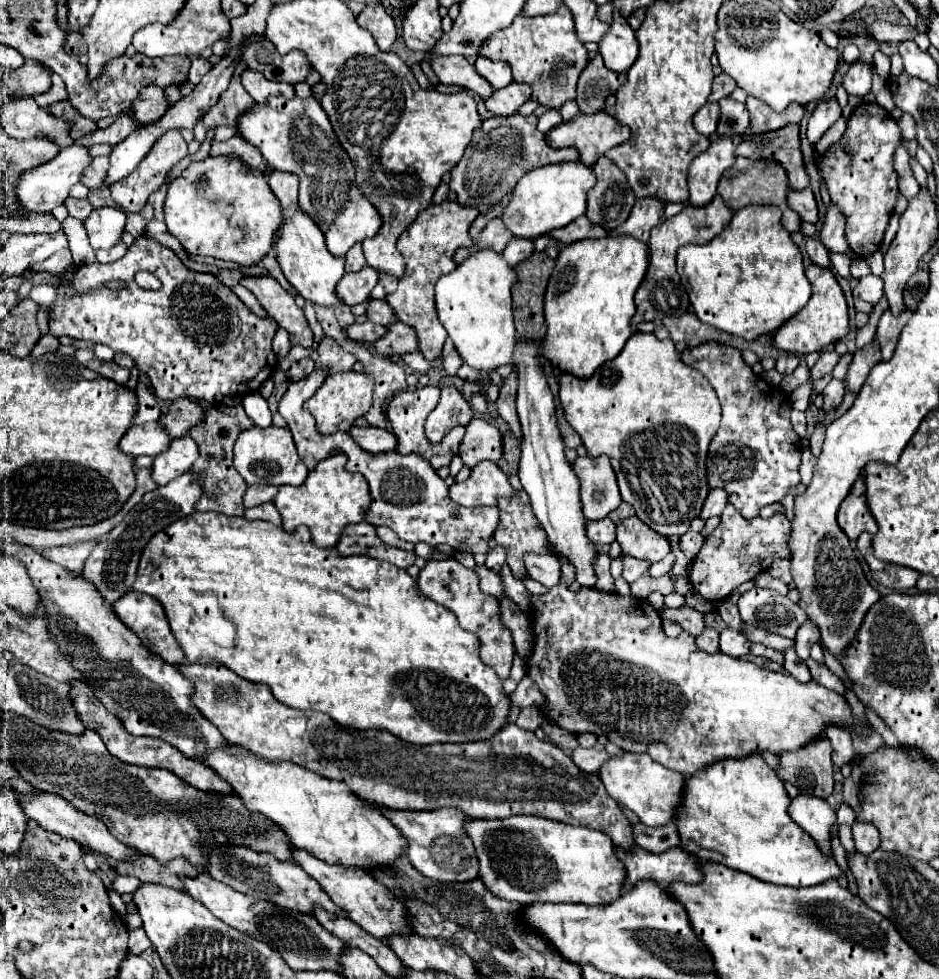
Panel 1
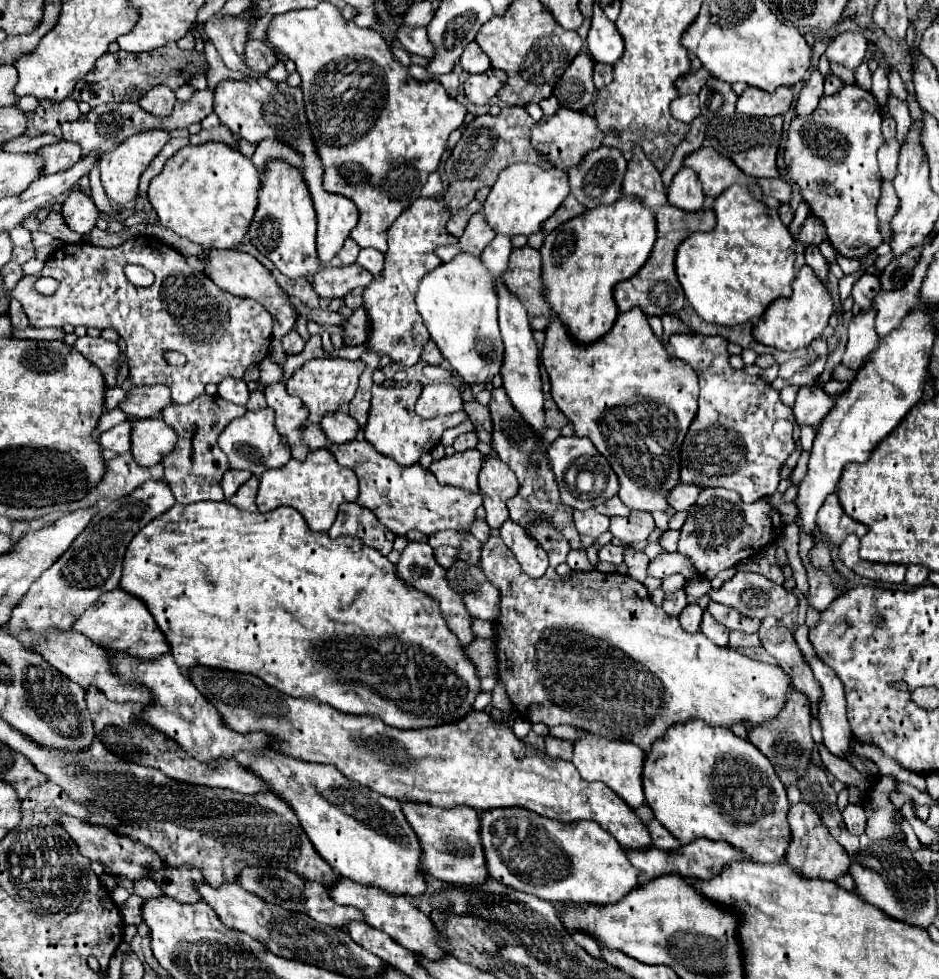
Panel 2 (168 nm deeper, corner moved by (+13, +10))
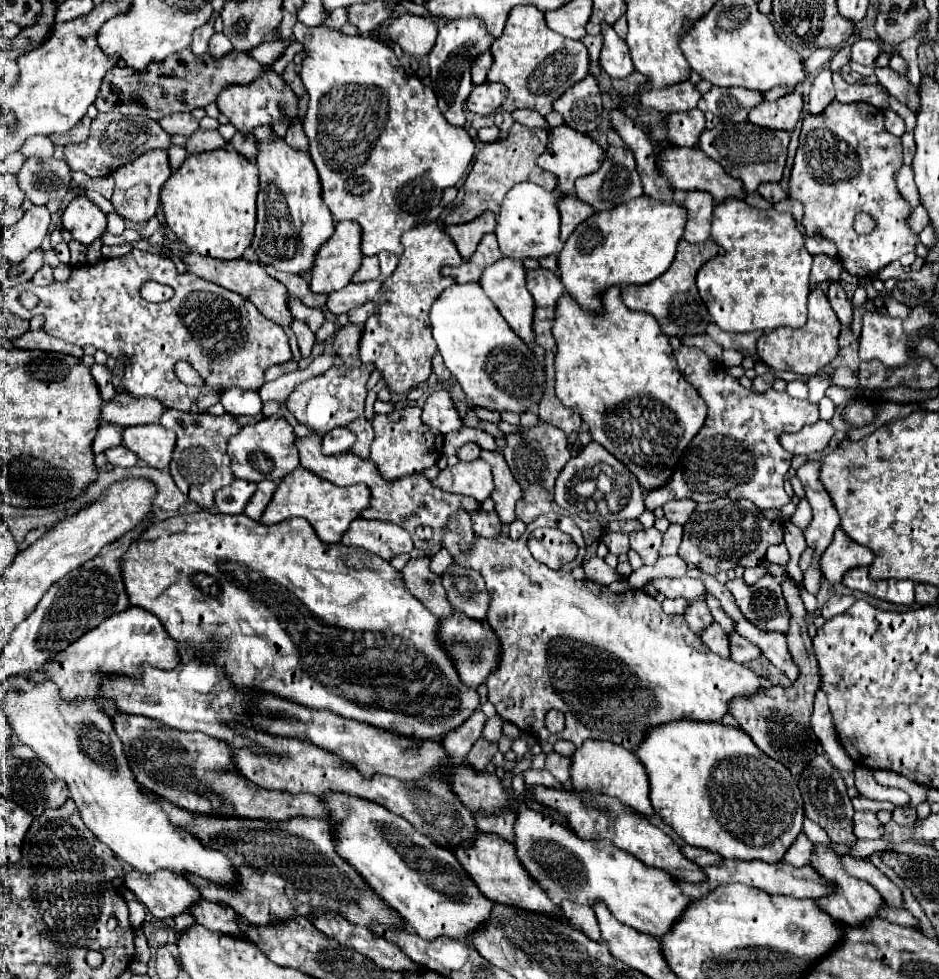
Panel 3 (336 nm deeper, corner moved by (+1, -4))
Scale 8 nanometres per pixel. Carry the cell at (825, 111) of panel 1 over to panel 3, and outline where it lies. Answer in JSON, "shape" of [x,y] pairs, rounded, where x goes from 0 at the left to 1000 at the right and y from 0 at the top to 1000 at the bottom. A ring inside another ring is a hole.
{"shape":[[[875,70],[871,79],[865,85],[863,93],[863,103],[860,103],[860,113],[863,115],[875,115],[878,109],[888,101],[888,87],[886,87],[886,73]]]}

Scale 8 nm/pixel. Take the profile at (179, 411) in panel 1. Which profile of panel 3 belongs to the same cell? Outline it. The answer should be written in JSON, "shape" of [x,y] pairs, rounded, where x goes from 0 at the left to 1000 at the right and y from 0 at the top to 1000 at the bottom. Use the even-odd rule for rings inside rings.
{"shape":[[[124,401],[109,416],[109,428],[113,432],[124,432],[130,436],[138,434],[155,434],[166,432],[168,424],[173,424],[175,416],[168,408],[147,408],[138,401]]]}

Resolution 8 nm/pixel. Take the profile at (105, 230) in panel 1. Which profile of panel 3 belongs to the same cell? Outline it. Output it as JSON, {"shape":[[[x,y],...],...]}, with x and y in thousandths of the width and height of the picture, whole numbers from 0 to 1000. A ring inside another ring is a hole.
{"shape":[[[79,201],[66,218],[66,232],[89,250],[96,250],[113,236],[113,220],[92,201]]]}

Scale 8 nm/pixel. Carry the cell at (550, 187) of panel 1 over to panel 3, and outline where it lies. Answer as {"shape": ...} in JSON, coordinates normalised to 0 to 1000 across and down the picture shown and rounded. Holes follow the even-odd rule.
{"shape":[[[554,187],[545,191],[535,207],[535,216],[530,220],[528,230],[528,242],[532,248],[532,256],[537,263],[545,265],[577,265],[584,260],[594,260],[599,256],[599,246],[594,242],[596,238],[596,220],[592,211],[594,199],[581,197],[577,191],[569,187]]]}

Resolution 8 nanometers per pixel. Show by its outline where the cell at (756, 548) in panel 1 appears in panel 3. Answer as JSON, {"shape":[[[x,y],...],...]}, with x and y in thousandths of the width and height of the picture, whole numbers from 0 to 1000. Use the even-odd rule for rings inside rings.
{"shape":[[[763,510],[758,514],[743,514],[733,534],[728,536],[728,549],[722,567],[748,581],[750,585],[777,583],[784,579],[805,579],[814,569],[818,557],[833,555],[833,536],[820,532],[797,510]]]}

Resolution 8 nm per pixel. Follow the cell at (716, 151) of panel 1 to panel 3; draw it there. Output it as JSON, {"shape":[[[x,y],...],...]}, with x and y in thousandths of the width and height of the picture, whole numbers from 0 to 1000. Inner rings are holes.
{"shape":[[[735,195],[731,199],[728,211],[733,213],[733,228],[728,236],[728,244],[733,248],[750,248],[756,242],[756,226],[758,226],[758,201],[754,197]]]}

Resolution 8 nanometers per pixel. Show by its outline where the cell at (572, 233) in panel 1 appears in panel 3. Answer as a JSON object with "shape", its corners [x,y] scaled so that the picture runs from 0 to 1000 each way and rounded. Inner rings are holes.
{"shape":[[[609,199],[594,203],[594,216],[596,216],[596,244],[599,246],[603,246],[607,242],[607,238],[622,224],[633,220],[633,213],[626,207],[622,207]]]}

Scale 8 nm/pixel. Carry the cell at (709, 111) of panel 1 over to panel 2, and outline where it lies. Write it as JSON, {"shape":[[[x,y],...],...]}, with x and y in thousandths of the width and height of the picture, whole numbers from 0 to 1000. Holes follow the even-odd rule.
{"shape":[[[724,97],[714,107],[716,117],[726,126],[737,126],[745,117],[743,97]]]}

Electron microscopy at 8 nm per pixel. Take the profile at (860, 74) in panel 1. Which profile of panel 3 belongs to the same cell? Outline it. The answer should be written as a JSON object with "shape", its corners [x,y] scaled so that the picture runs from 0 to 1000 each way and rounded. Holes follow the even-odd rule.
{"shape":[[[912,42],[907,46],[907,62],[916,66],[931,66],[937,56],[937,46],[933,42]]]}

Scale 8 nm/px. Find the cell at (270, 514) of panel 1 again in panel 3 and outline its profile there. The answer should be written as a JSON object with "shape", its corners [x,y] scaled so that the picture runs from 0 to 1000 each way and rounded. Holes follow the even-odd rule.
{"shape":[[[279,491],[279,493],[275,493],[271,506],[266,508],[266,512],[264,512],[262,520],[260,520],[260,526],[264,526],[266,530],[275,532],[279,528],[281,520],[283,520],[283,516],[288,514],[292,499],[294,499],[292,491]]]}

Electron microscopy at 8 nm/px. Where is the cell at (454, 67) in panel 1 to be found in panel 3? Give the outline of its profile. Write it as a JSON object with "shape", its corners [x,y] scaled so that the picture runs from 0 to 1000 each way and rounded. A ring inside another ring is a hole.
{"shape":[[[428,13],[415,23],[405,23],[403,32],[409,34],[420,44],[424,44],[430,50],[430,54],[449,58],[456,56],[458,50],[462,48],[466,28],[458,17],[443,17],[437,13]]]}

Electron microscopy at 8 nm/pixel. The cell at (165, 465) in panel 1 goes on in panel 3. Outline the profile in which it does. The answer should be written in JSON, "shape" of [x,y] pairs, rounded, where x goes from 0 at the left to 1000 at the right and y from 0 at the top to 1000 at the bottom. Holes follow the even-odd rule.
{"shape":[[[162,432],[162,434],[132,436],[130,453],[160,477],[173,479],[183,469],[187,448],[185,440],[175,438],[170,432]]]}

